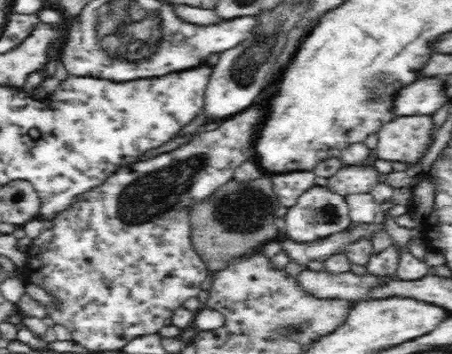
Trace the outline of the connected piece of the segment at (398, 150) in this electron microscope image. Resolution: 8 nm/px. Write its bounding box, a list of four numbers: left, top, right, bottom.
[376,115,431,162]

